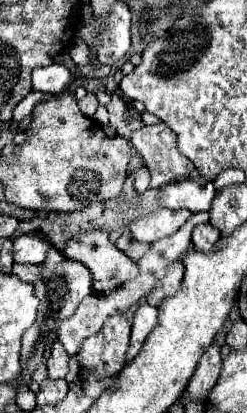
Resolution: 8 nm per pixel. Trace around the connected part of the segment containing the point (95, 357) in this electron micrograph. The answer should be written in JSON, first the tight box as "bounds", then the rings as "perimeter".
{"bounds":[77,313,131,377],"perimeter":[[[115,313],[105,321],[101,333],[87,337],[79,351],[77,361],[81,369],[93,371],[99,377],[111,377],[125,367],[125,351],[129,347],[131,323],[125,313]]]}

